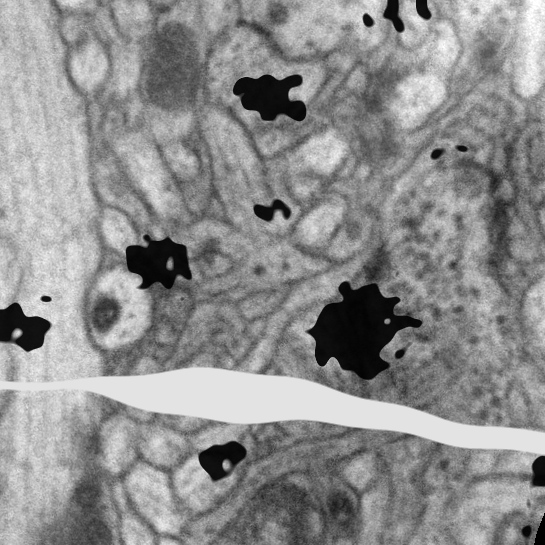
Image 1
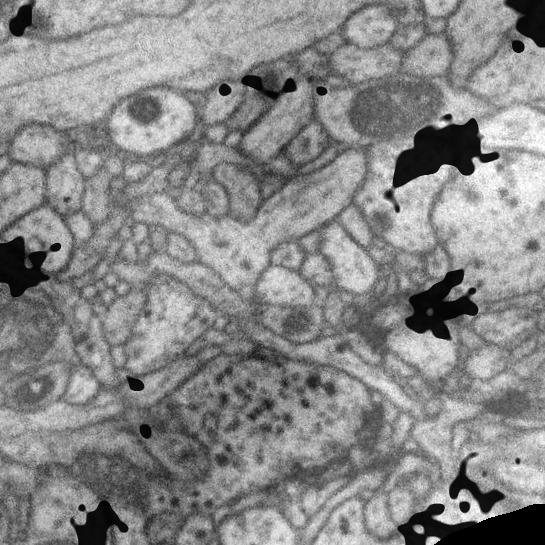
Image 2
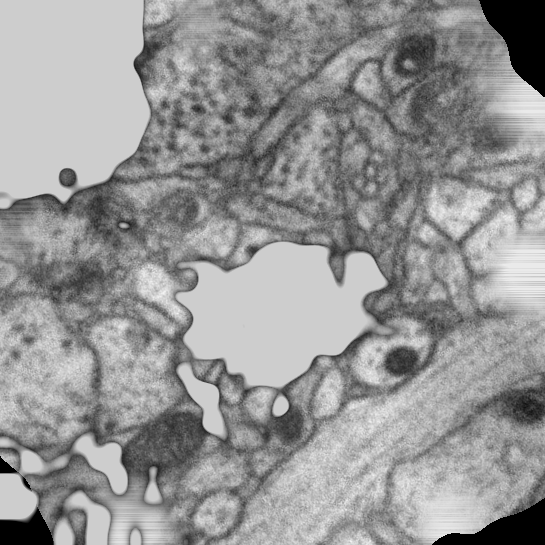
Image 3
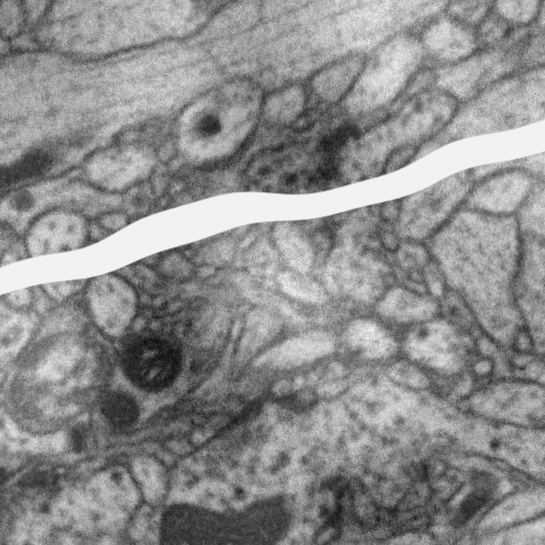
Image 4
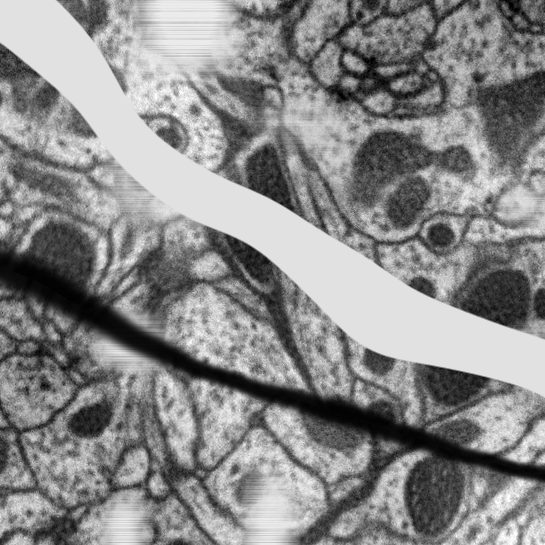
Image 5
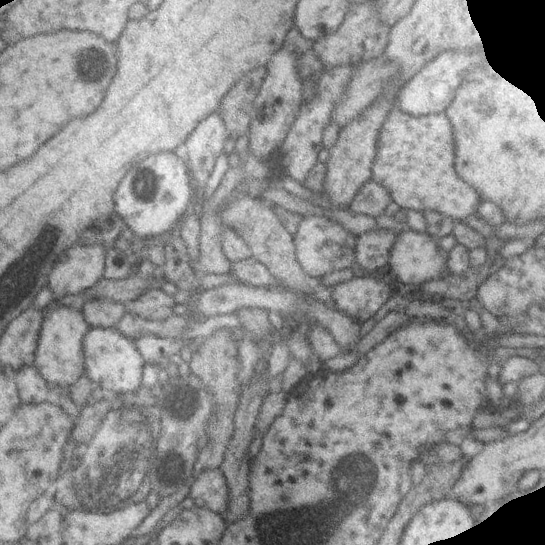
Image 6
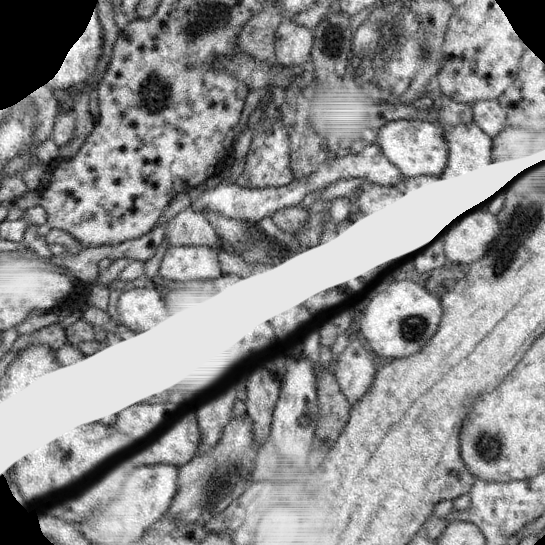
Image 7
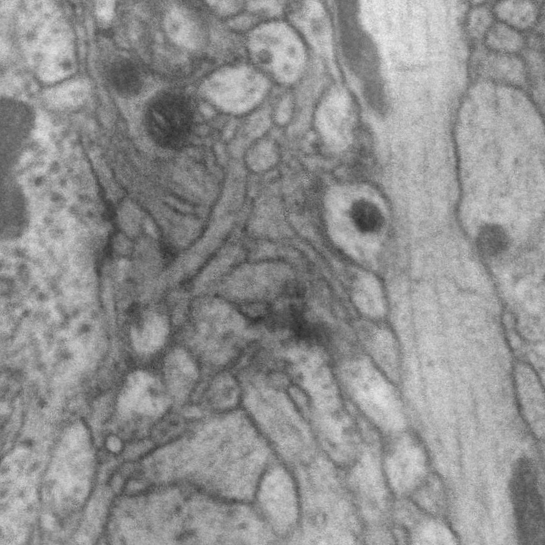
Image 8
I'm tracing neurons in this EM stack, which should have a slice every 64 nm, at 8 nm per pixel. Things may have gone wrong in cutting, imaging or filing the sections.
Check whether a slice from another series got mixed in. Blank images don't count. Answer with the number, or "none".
5

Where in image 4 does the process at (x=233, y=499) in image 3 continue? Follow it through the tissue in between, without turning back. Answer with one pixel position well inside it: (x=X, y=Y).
(x=447, y=41)

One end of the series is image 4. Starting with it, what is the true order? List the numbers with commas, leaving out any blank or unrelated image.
4, 8, 6, 7, 1, 2, 3

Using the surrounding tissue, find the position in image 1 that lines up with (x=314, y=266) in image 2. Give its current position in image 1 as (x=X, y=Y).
(x=304, y=196)

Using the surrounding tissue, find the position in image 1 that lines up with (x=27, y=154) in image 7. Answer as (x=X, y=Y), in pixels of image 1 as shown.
(x=528, y=197)

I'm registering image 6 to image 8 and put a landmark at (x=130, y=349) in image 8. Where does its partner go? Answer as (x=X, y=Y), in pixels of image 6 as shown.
(x=390, y=298)

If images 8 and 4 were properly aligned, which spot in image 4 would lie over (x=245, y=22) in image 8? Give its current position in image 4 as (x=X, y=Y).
(x=42, y=302)

